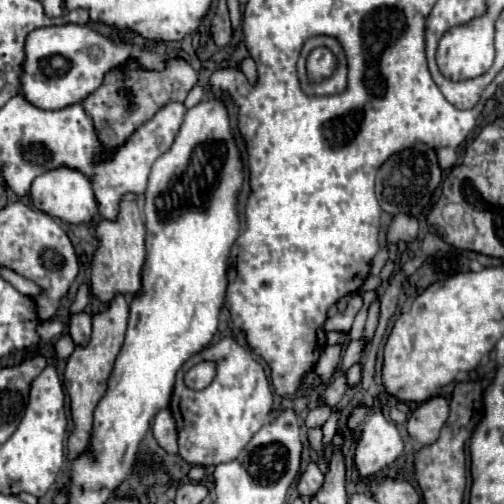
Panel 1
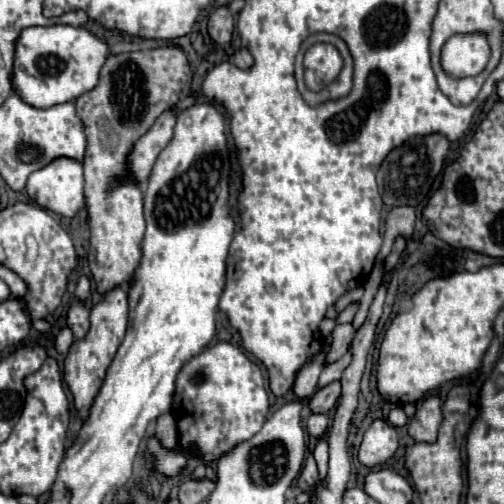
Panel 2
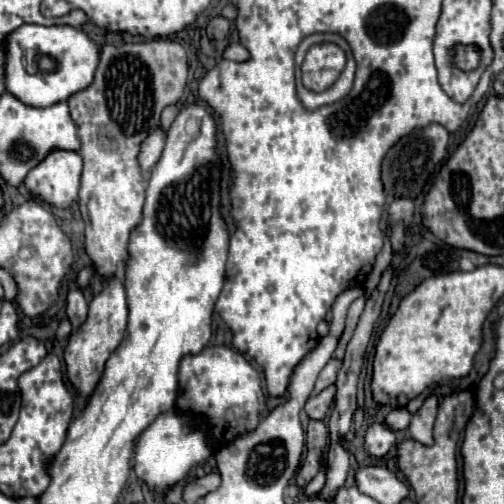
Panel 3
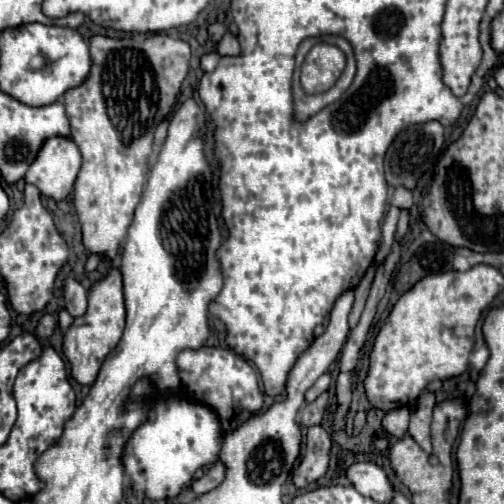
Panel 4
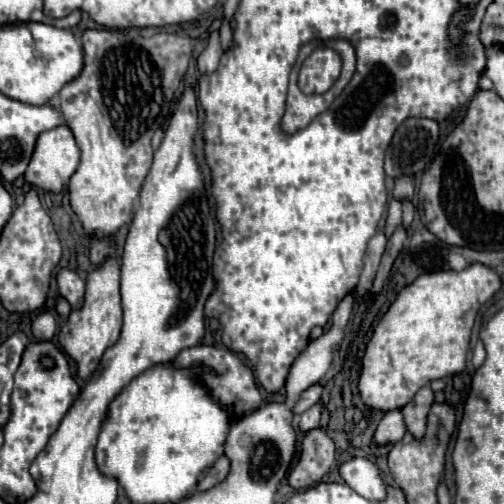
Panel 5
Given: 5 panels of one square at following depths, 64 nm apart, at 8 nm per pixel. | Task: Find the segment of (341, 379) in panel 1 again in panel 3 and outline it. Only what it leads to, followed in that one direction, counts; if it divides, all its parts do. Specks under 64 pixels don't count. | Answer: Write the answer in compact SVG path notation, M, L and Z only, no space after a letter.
M328 386L318 396L312 396L304 406L308 418L310 420L324 420L326 414L328 414L328 408L334 402L334 396L336 396L336 386Z

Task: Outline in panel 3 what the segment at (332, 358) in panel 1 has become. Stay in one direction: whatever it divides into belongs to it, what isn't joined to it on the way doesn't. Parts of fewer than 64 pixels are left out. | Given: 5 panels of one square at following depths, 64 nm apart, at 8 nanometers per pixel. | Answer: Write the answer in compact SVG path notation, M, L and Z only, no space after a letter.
M366 290L352 302L352 306L350 306L350 310L348 310L346 328L344 328L344 334L342 334L342 338L340 338L338 348L336 348L336 352L334 352L334 356L336 356L338 360L344 356L344 348L346 348L346 344L348 344L348 340L350 340L350 336L352 336L356 324L358 324L358 318L360 318L360 314L362 314L362 310L364 310L364 302L366 302Z

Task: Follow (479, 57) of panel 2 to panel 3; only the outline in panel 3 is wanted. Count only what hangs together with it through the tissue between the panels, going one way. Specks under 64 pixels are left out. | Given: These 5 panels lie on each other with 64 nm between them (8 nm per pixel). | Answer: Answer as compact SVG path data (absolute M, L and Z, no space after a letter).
M458 46L458 66L462 70L474 70L478 64L478 52L472 46Z

